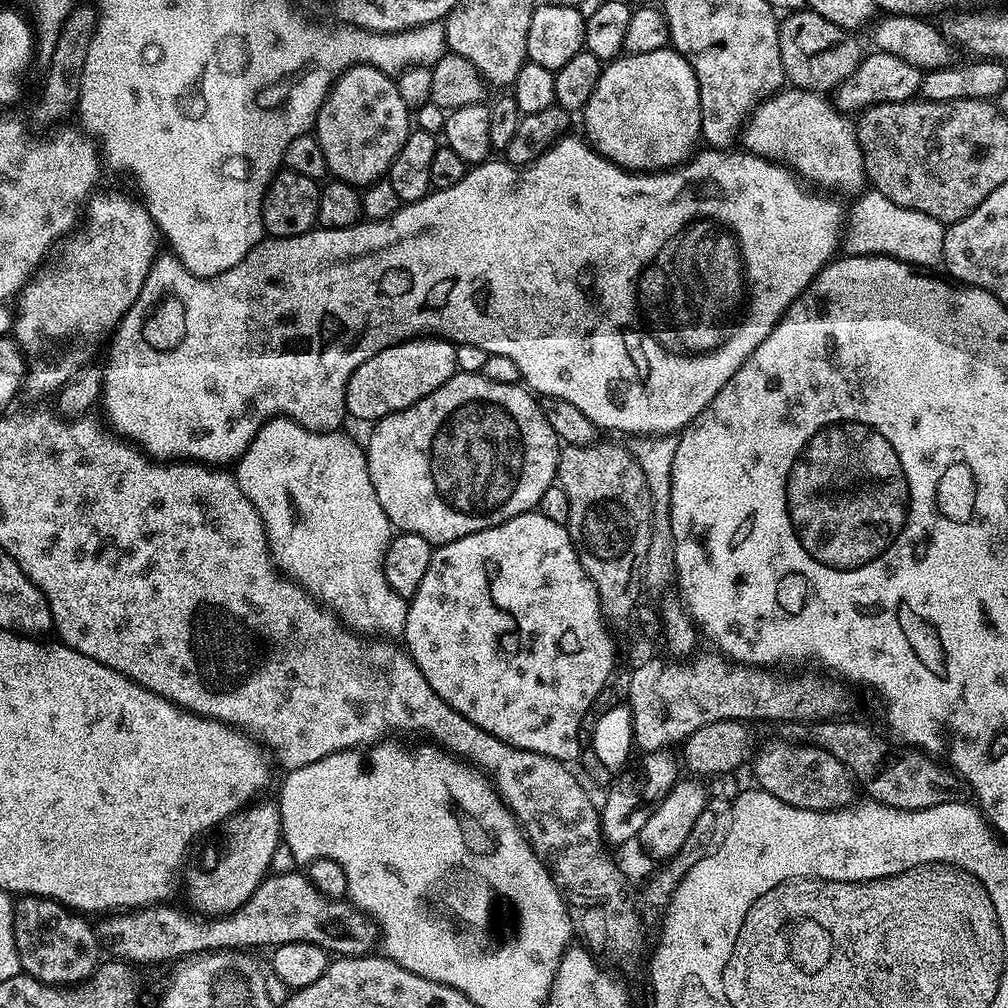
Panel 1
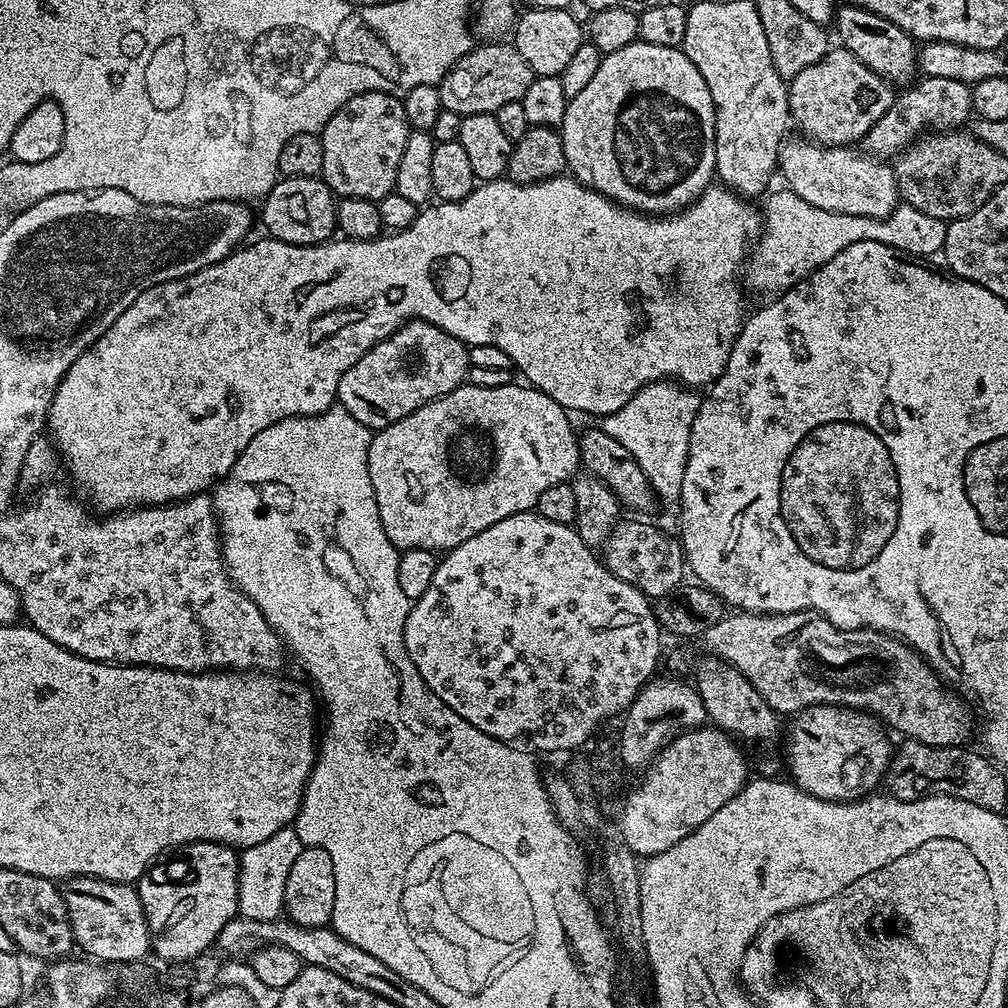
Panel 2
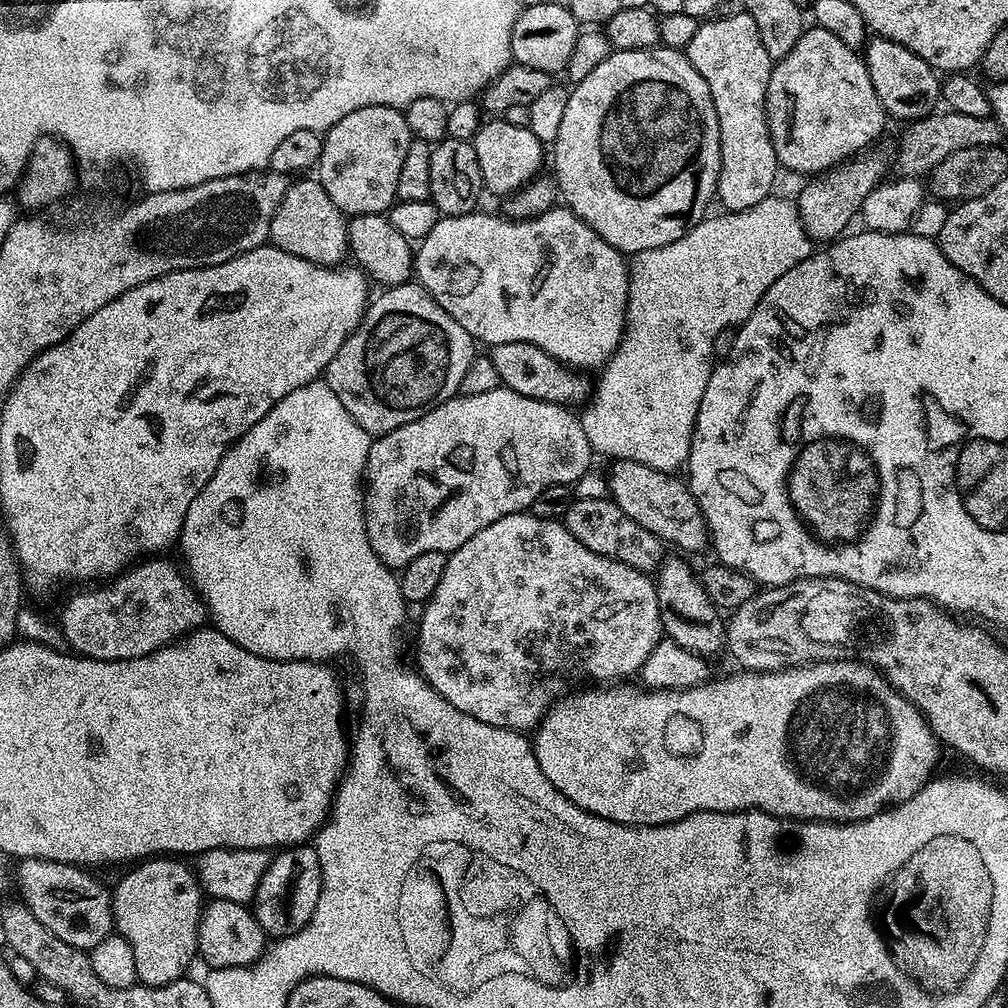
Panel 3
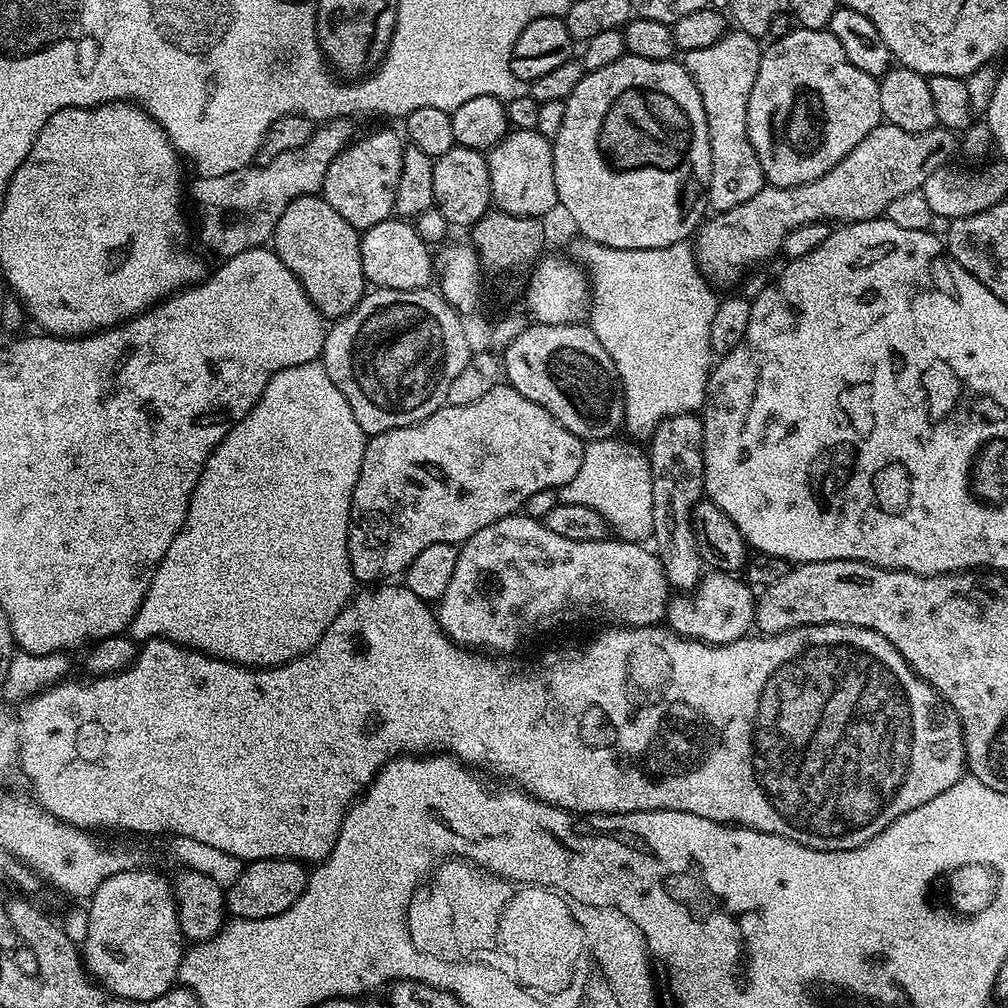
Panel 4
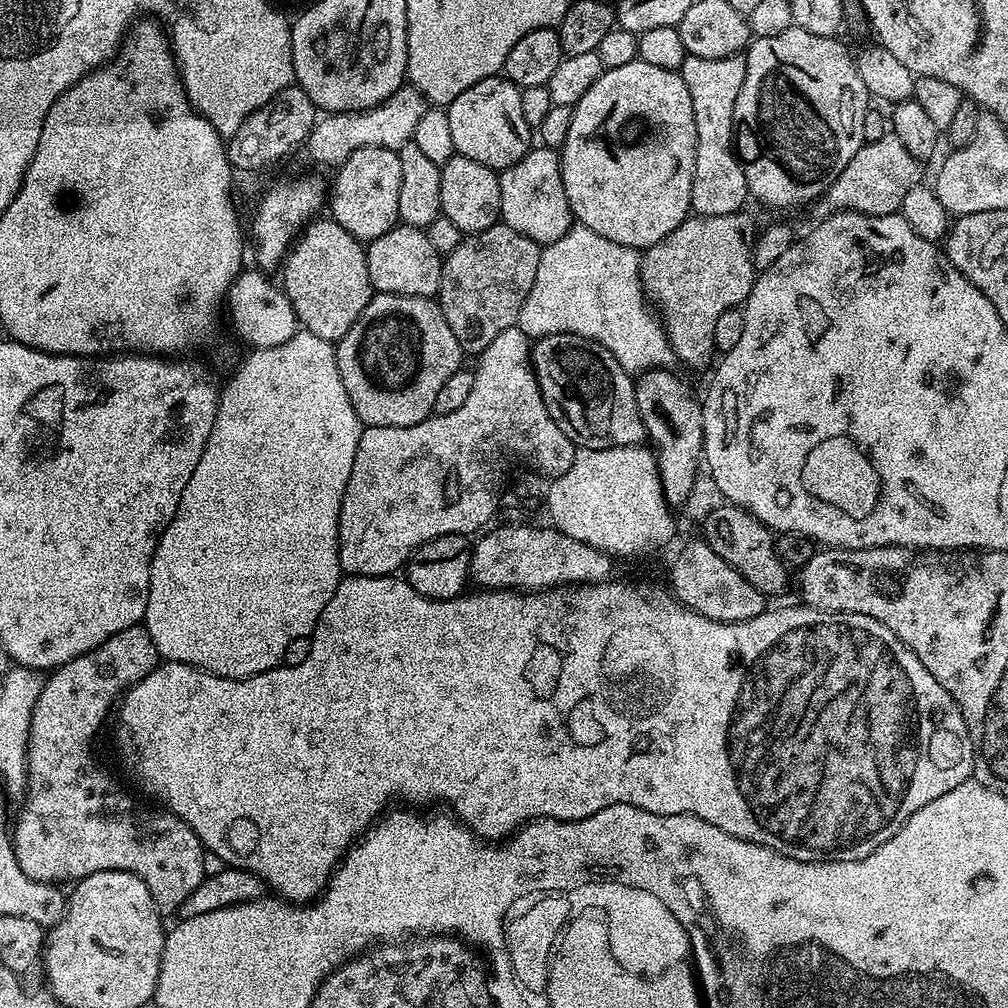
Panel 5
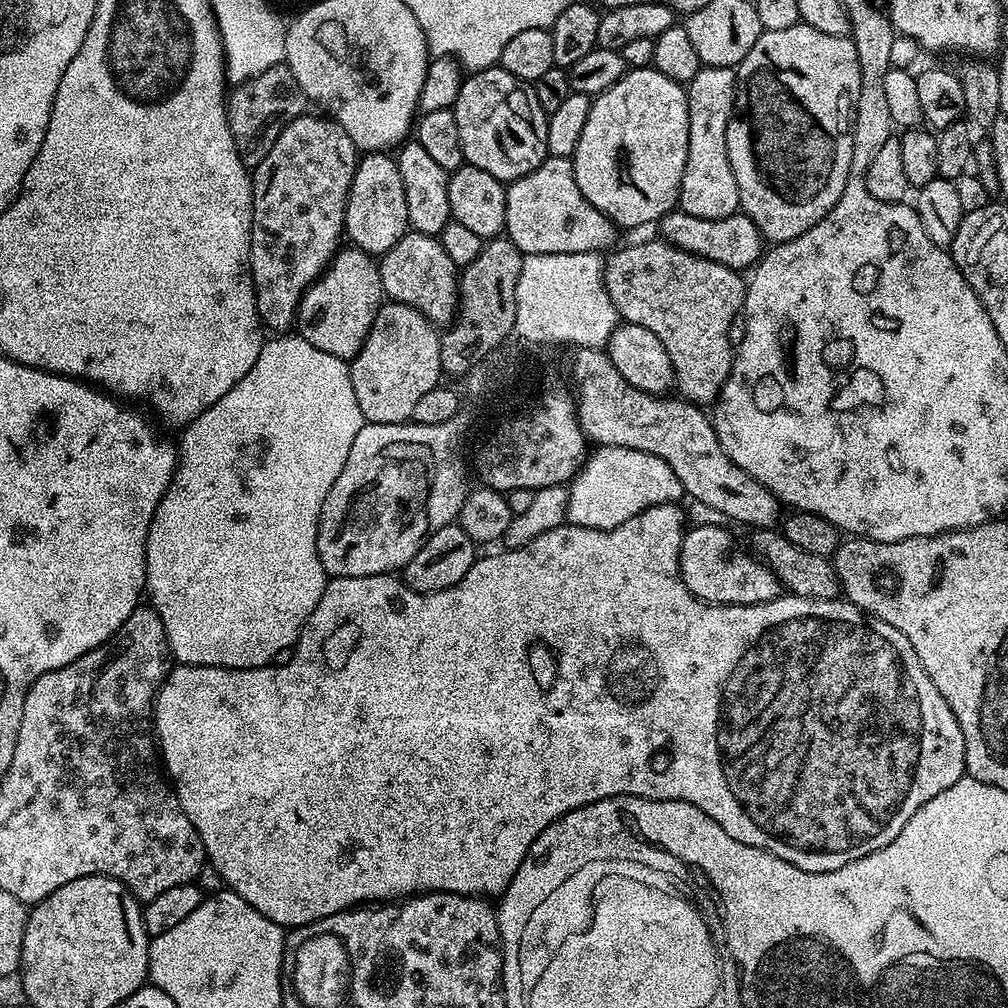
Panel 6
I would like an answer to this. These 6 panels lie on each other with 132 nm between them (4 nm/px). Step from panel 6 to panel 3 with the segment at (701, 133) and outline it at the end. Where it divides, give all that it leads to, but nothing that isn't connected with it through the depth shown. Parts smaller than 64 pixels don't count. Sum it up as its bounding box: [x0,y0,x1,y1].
[686,10,778,212]

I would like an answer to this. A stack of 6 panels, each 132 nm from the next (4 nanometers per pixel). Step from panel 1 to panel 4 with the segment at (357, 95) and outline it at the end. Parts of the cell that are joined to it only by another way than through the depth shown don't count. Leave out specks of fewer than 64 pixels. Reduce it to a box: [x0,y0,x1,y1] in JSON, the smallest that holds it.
[322,128,406,230]

